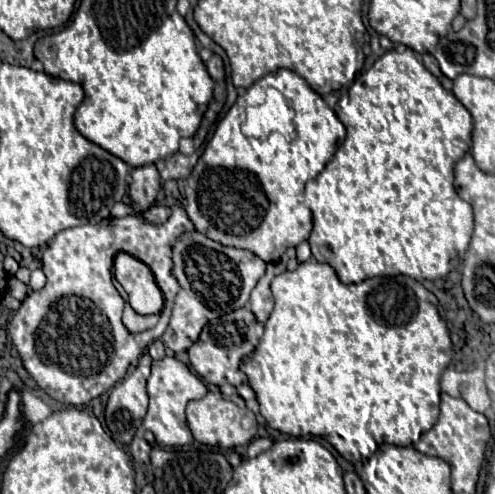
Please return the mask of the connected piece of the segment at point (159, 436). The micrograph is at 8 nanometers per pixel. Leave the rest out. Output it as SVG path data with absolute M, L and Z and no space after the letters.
M164 356L162 360L152 362L152 374L148 378L148 414L142 422L144 430L150 430L156 438L156 442L164 448L174 448L174 446L186 446L192 442L192 432L186 424L186 404L190 400L200 400L208 394L208 388L190 372L190 368L180 362L178 358Z

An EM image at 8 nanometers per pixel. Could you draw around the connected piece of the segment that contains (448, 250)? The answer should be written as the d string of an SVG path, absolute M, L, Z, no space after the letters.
M412 50L386 52L354 82L347 91L348 98L341 98L335 107L337 117L346 128L344 142L303 192L303 200L314 216L314 228L308 238L312 256L318 262L330 264L344 284L398 274L420 282L444 278L460 264L472 236L472 206L452 186L454 164L470 146L472 116L416 60Z

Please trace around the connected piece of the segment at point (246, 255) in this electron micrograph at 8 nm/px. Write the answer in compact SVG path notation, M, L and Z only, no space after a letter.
M198 230L184 232L172 246L172 276L176 276L180 290L176 294L174 312L168 330L162 336L164 346L172 352L186 352L190 342L200 338L202 328L228 312L244 308L256 282L266 274L266 262L256 254L240 248L222 246Z

